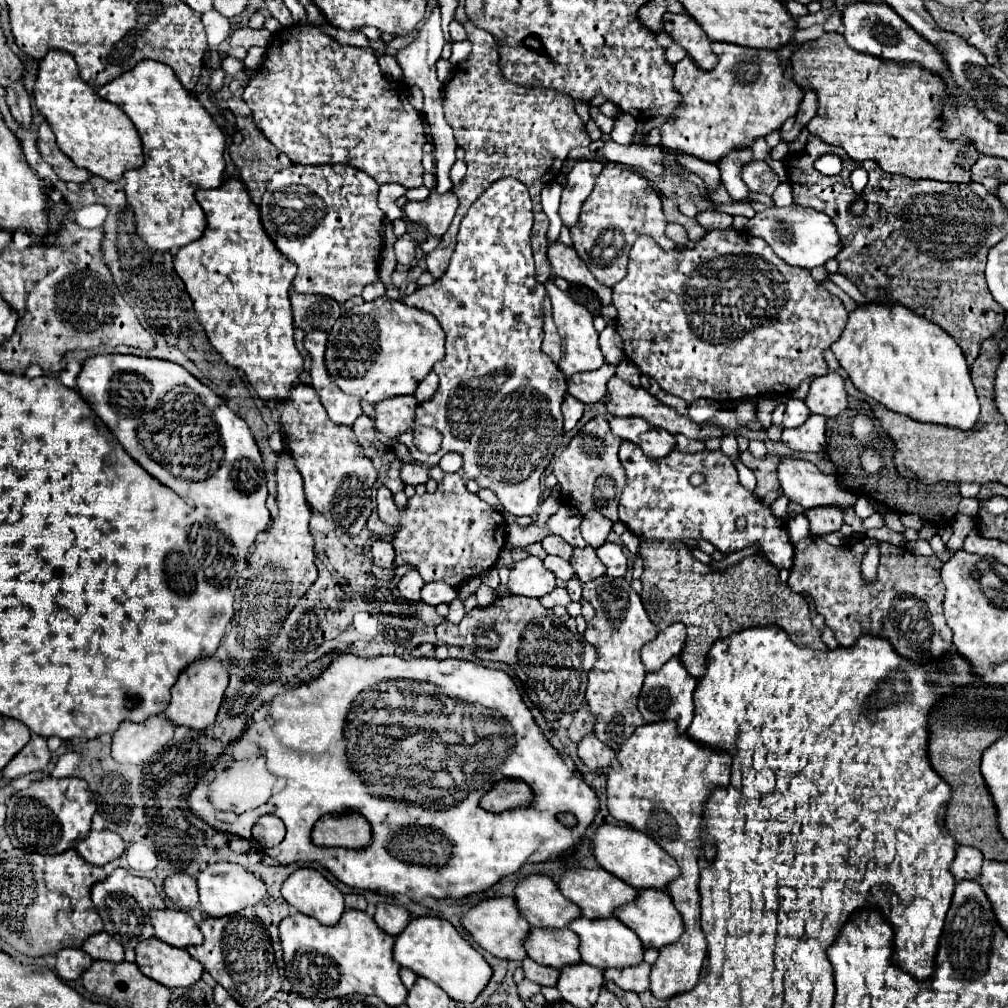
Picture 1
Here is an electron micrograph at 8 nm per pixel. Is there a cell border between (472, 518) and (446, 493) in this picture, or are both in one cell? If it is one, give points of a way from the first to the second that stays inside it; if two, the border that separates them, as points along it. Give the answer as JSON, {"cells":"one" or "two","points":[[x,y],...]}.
{"cells":"one","points":[[465,501]]}

